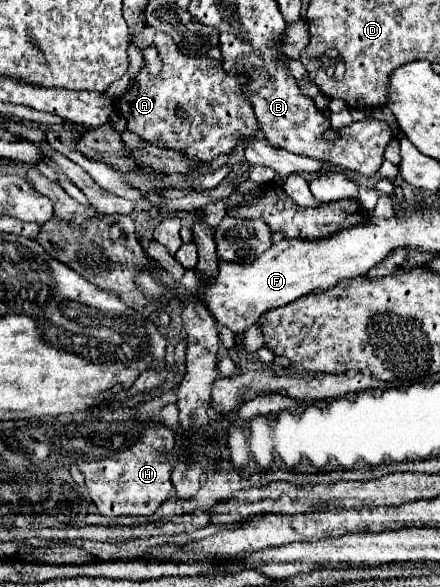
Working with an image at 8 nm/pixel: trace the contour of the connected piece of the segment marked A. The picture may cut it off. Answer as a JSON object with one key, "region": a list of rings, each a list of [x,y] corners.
{"region":[[[149,25],[133,37],[133,43],[141,51],[153,45],[163,67],[157,75],[151,75],[141,67],[129,89],[115,99],[119,113],[127,119],[129,131],[137,133],[151,145],[187,153],[201,163],[211,163],[215,157],[231,153],[239,143],[257,135],[259,123],[251,101],[243,91],[243,83],[247,83],[245,75],[227,73],[221,67],[221,61],[211,59],[209,55],[185,57],[167,33]]]}

